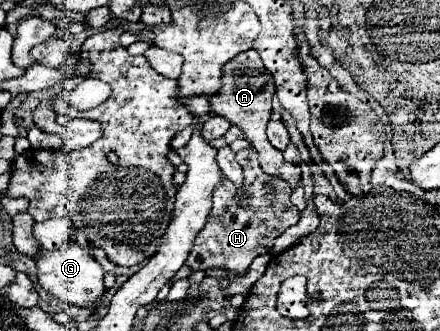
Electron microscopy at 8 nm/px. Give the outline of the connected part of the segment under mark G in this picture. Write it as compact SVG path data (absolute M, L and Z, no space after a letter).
M73 238L67 240L67 244L63 244L63 248L57 248L57 250L39 248L39 252L35 254L35 264L37 264L39 286L45 292L65 302L71 302L75 306L93 306L93 302L105 292L105 286L103 286L105 272L101 264L91 254L87 254Z

